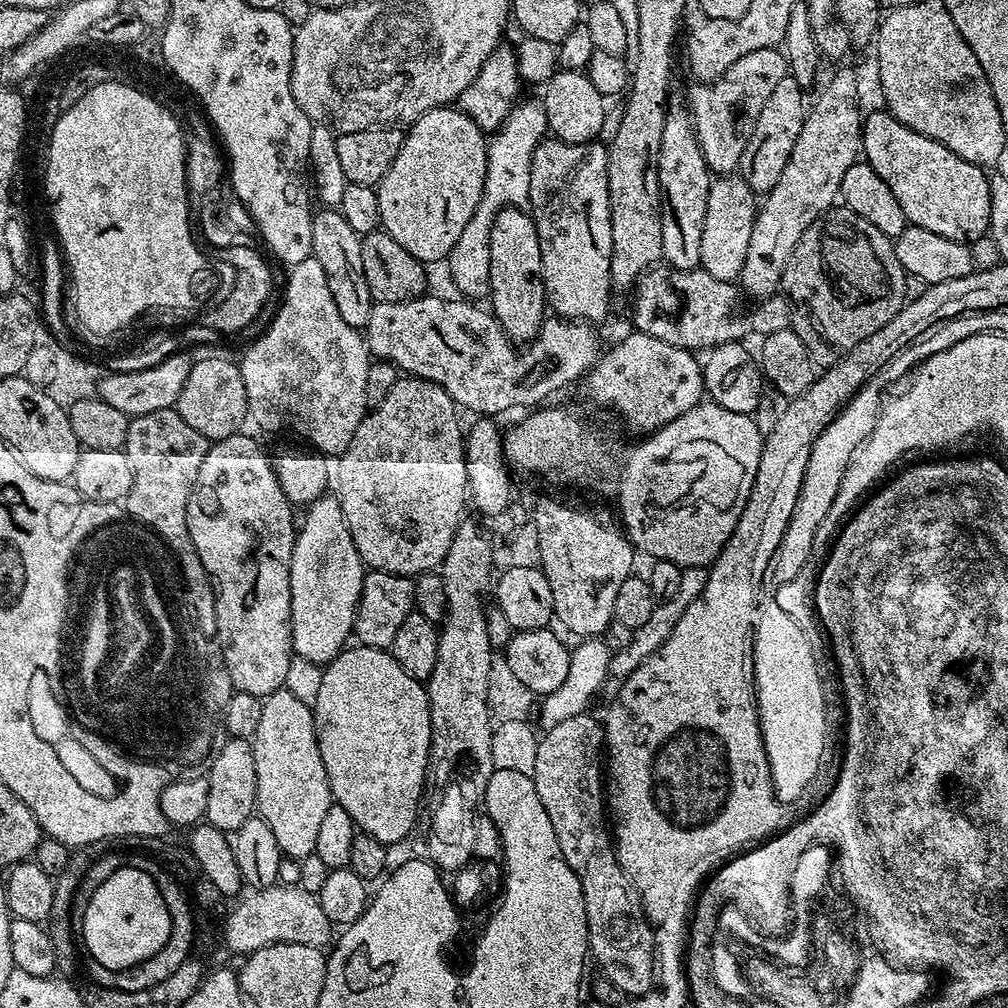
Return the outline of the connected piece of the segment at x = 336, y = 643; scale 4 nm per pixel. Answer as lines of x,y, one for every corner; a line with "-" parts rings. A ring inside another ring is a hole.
325,494
307,505
304,524
299,525
296,545
290,562
290,610
292,611
292,650
297,657
308,659
314,664
326,666
344,651
353,635
352,624
356,620
356,607
362,594
362,582
366,565
350,538
350,526
342,514
342,506
335,495

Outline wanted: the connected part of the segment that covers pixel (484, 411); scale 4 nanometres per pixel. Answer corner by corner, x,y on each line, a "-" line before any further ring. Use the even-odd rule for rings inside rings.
425,294
406,302
373,303
368,325
362,332
368,342
368,351
375,359
389,360
401,373
440,384
465,413
476,412
477,417
496,418
499,412
508,412
511,408
535,409
547,401
544,399
551,392
560,392
567,384
576,379
577,383
587,376
602,355
600,336
587,320
545,319
540,333
527,346
519,348
504,333
487,307
479,308
479,303
464,298
447,300
444,296
432,295

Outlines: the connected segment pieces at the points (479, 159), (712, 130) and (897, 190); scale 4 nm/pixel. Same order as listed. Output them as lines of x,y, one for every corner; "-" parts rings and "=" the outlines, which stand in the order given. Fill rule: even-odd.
456,106
430,110
413,120
407,129
398,158
394,158
390,170
380,180
376,193
383,231
388,232
402,250
410,250
421,264
432,266
435,260
448,258
470,222
486,182
488,145
484,131
=
779,47
763,48
742,54
742,58
738,58
738,62
717,80
693,83
693,88
686,92
686,103
692,112
692,124
709,172
732,174
739,169
746,142
754,130
754,122
758,122
758,114
762,114
766,98
770,98
774,86
787,75
785,53
=
887,110
872,112
862,120
862,156
867,164
878,170
882,182
890,186
894,198
898,198
902,210
906,210
909,225
917,224
926,230
934,230
934,234
942,234
942,238
954,238
971,242
985,235
990,222
990,176
981,165
966,162
966,158
958,158
954,150
946,150
942,142
934,142
934,138
926,138
926,134
918,134
918,130
910,130
898,118
894,118

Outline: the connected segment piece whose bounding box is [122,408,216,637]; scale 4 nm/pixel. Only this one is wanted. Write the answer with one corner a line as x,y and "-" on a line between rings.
175,408
154,410
154,414
131,417
122,450
128,456
134,482
122,501
122,507
132,519
160,536
167,536
171,544
175,545
184,568
187,569
201,630
215,637
216,589
198,558
198,550
194,550
194,542
190,542
190,530
186,526
186,506
190,502
192,487
198,478
198,470
202,470
202,462
209,447
210,441
198,434
194,426
187,424
176,413

